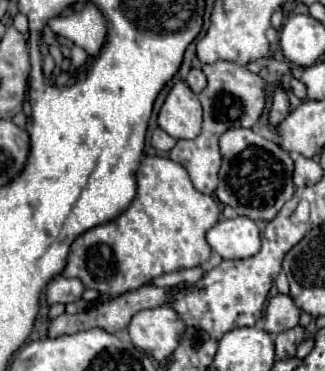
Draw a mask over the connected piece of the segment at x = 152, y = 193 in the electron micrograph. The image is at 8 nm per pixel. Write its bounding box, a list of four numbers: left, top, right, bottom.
[63,156,219,298]

